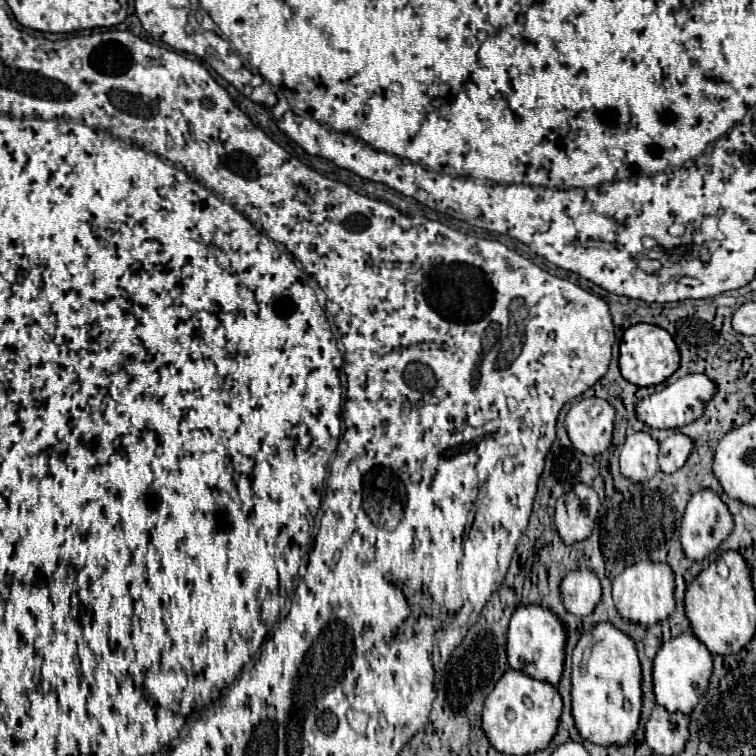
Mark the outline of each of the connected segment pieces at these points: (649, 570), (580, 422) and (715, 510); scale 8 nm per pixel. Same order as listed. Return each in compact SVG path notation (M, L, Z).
M639 562L639 564L627 566L625 572L613 578L613 602L617 612L623 616L623 620L649 626L659 620L665 620L673 612L675 608L673 588L675 588L675 578L667 564Z
M601 398L575 402L565 416L565 428L573 446L587 456L601 454L611 444L613 416L615 410Z
M699 490L691 496L687 502L683 520L681 520L681 546L689 560L703 560L711 552L717 550L717 546L731 534L733 520L727 510L727 506L721 502L721 498L711 490Z

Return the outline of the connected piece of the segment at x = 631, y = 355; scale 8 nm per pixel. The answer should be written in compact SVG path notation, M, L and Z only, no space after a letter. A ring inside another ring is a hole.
M635 324L625 330L621 340L619 370L625 380L635 386L657 386L665 382L679 368L679 350L671 334L653 324Z

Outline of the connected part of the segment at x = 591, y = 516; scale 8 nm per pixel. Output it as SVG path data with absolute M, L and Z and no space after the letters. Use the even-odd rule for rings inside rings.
M585 484L573 486L573 490L563 494L557 500L557 506L555 506L555 528L557 528L559 536L561 536L561 540L565 544L575 544L575 542L585 540L593 530L597 512L599 512L599 496L597 496L597 492L593 488L589 488L589 486L585 486Z

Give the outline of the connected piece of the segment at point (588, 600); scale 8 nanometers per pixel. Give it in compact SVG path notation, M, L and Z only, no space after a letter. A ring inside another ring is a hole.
M573 570L559 584L563 606L575 616L589 616L601 598L599 588L601 584L591 570Z

